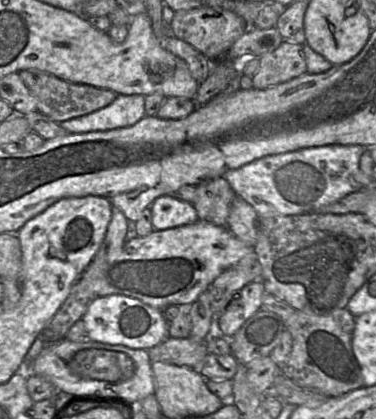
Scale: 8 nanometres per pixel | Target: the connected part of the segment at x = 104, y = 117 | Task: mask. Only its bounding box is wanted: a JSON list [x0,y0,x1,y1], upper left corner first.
[58,94,145,134]

